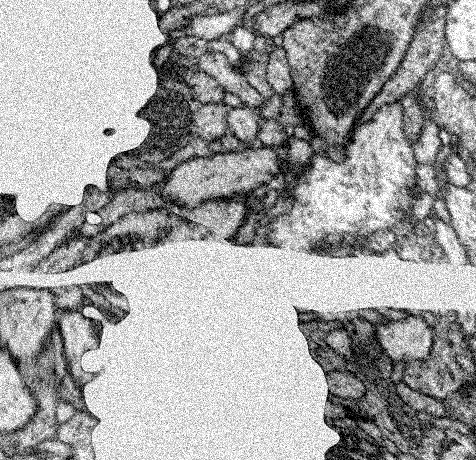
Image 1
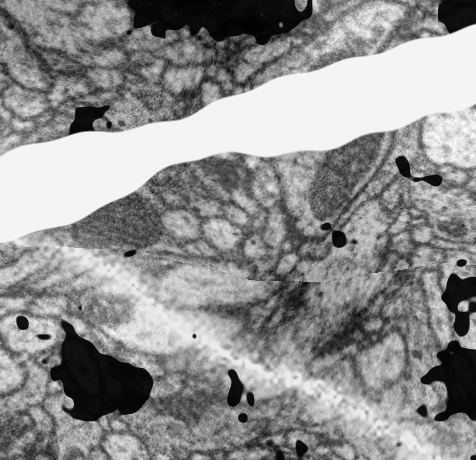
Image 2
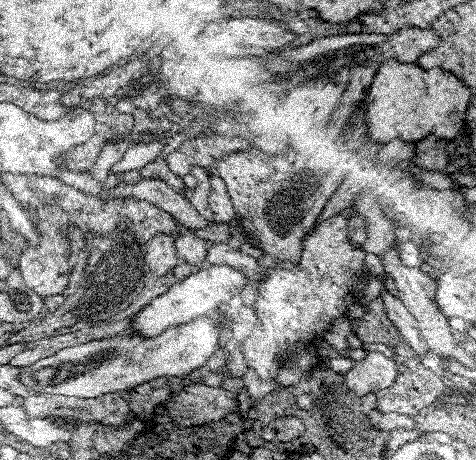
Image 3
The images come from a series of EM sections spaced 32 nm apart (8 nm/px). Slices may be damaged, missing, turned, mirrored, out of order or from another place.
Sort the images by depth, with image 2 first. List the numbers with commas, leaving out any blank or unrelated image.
2, 1, 3

